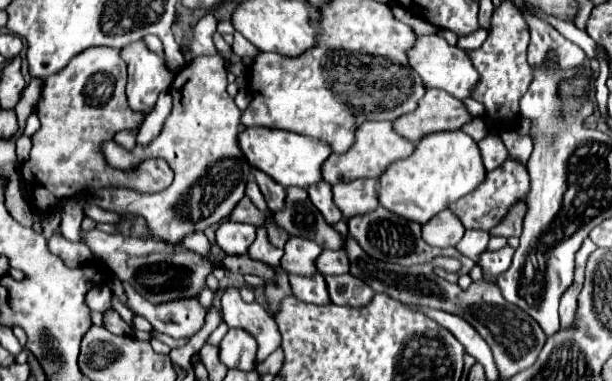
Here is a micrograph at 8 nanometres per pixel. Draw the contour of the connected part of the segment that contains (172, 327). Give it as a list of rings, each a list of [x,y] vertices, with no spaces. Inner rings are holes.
[[[124,282],[123,287],[131,303],[135,303],[131,305],[131,309],[137,312],[133,313],[145,317],[159,333],[171,335],[175,339],[191,339],[205,325],[207,309],[199,303],[199,297],[187,297],[187,299],[153,305],[147,299],[139,297],[129,283]]]

